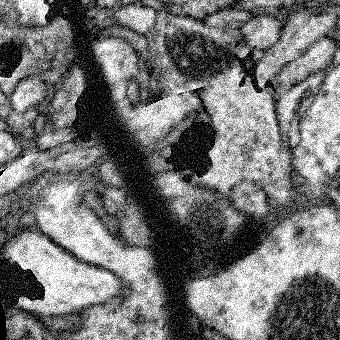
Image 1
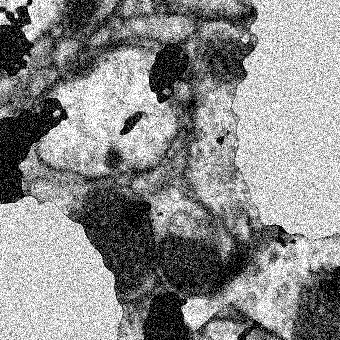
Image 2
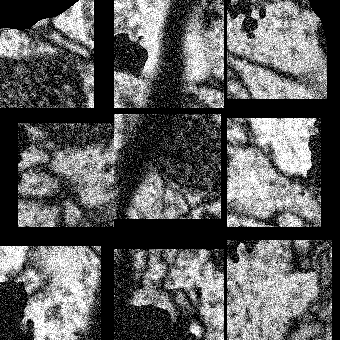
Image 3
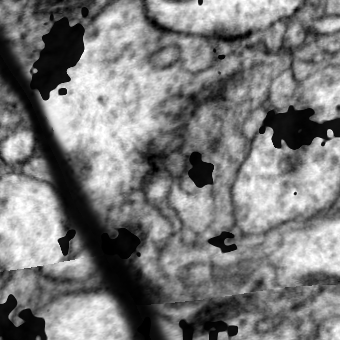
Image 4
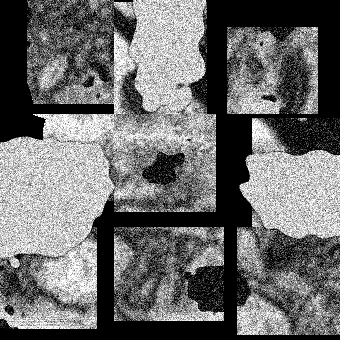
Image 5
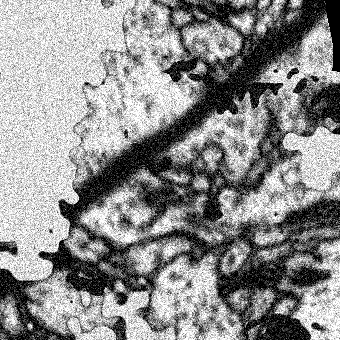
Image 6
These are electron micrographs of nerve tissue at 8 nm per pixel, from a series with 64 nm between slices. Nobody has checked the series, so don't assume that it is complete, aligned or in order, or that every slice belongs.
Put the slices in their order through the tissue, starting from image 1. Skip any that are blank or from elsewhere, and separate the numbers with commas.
1, 2, 3, 4, 5, 6

